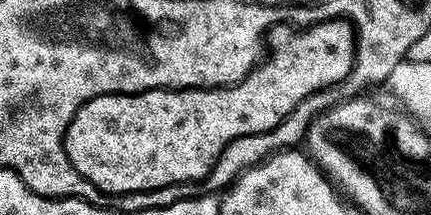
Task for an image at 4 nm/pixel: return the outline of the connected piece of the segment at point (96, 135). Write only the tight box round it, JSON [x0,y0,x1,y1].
[63,18,356,195]

